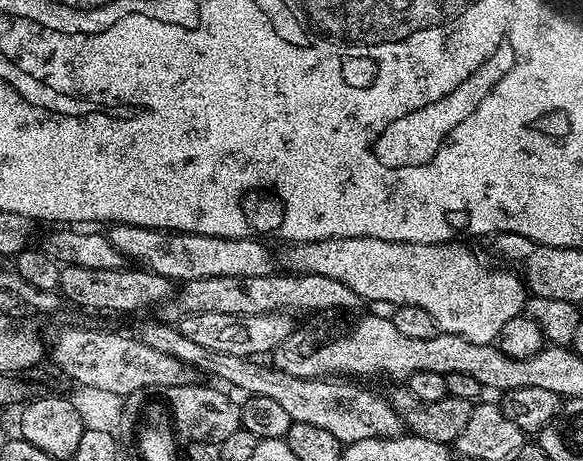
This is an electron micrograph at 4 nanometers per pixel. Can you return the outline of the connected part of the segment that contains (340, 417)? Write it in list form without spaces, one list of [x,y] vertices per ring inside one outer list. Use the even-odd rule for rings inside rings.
[[[163,319],[157,321],[144,321],[134,330],[134,336],[150,347],[153,351],[159,351],[162,355],[170,355],[172,359],[178,359],[191,366],[192,369],[201,374],[209,373],[212,377],[217,377],[220,381],[225,381],[228,385],[233,385],[236,389],[241,389],[244,395],[266,395],[266,399],[274,399],[283,409],[290,414],[292,422],[311,423],[314,427],[322,427],[325,431],[330,431],[334,439],[338,439],[344,445],[358,443],[362,439],[382,439],[383,437],[399,437],[405,432],[404,420],[394,411],[391,400],[387,396],[379,397],[376,393],[371,393],[368,389],[363,389],[363,384],[353,383],[348,379],[325,379],[323,377],[291,377],[281,373],[267,364],[259,365],[261,362],[256,359],[245,359],[238,355],[222,355],[221,353],[211,353],[206,351],[206,347],[199,346],[198,343],[186,339],[186,335],[180,333],[175,324]]]

